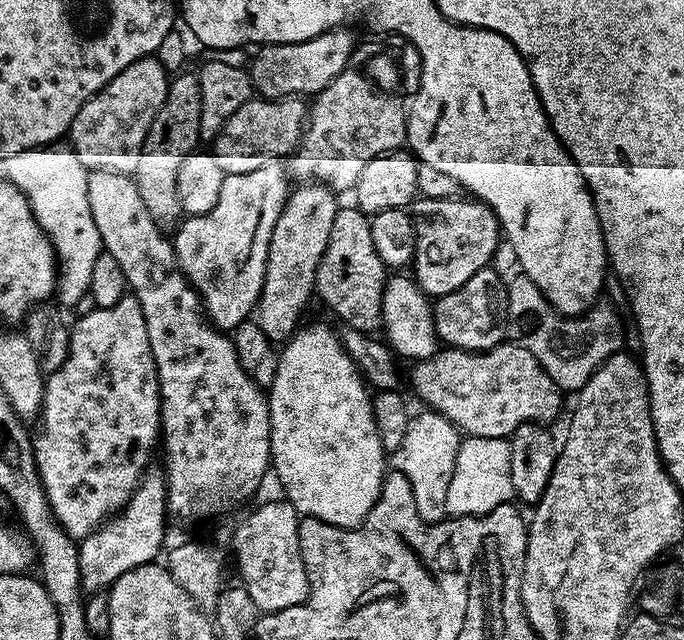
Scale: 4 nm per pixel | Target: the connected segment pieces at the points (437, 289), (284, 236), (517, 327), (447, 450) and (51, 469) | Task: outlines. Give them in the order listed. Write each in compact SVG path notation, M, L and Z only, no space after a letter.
M475 198L454 200L417 199L411 205L416 249L411 267L416 268L414 279L429 298L439 298L458 290L478 270L493 263L492 255L502 244L500 222L487 204Z
M301 183L289 191L282 214L278 214L278 222L274 222L262 294L256 304L254 319L258 326L262 326L262 334L266 334L266 338L270 338L277 346L292 339L292 335L301 327L300 319L304 316L308 299L313 299L318 262L322 262L322 254L326 254L330 230L334 226L338 207L336 196L337 193L325 184Z
M523 274L507 281L509 341L521 344L550 374L550 378L565 393L579 393L580 387L624 345L624 324L620 316L605 302L597 302L582 316L564 316L550 306L550 302Z
M429 408L421 409L409 419L406 437L398 450L391 455L393 469L404 475L411 484L412 497L419 517L428 524L436 524L447 517L445 510L447 487L453 477L460 441L459 429L444 415Z
M129 294L122 298L122 302L114 302L114 306L105 308L95 307L92 312L76 320L77 324L71 325L72 337L70 338L70 354L68 360L62 362L60 369L51 373L44 382L44 404L38 420L40 432L33 437L35 462L39 468L40 481L46 490L47 500L51 504L52 513L58 518L61 526L67 530L69 536L80 540L95 531L112 515L115 515L128 503L133 490L139 484L150 458L152 448L159 441L160 426L160 383L156 377L156 363L154 354L150 350L150 334L146 334L146 318L142 318L142 306Z

